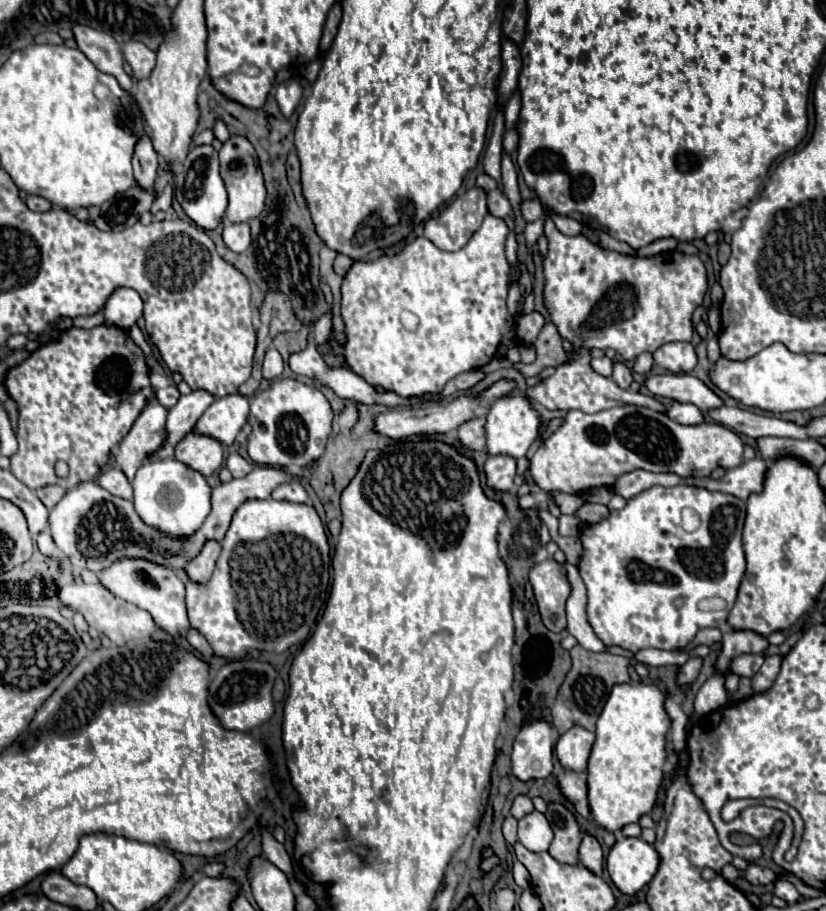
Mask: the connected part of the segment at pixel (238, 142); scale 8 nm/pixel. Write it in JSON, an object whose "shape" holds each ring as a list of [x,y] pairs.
{"shape":[[[230,136],[230,140],[224,142],[224,146],[220,150],[220,174],[222,174],[224,186],[228,190],[228,208],[224,214],[226,220],[248,222],[248,220],[256,218],[264,208],[266,188],[264,188],[260,166],[258,166],[256,150],[252,148],[252,144],[246,138]]]}

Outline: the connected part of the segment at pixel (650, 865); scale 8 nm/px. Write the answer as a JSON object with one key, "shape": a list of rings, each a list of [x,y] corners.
{"shape":[[[622,838],[610,848],[606,868],[610,880],[622,894],[636,894],[656,874],[660,856],[642,838]]]}

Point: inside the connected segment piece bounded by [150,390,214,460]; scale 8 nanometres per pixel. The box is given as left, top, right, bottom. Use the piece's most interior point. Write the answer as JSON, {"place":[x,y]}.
{"place":[181,419]}

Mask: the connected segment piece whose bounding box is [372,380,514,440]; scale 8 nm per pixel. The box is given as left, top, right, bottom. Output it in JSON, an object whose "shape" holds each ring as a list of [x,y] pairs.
{"shape":[[[500,380],[492,388],[488,388],[480,398],[466,398],[466,396],[462,396],[462,398],[456,398],[456,400],[450,400],[450,402],[444,402],[444,404],[432,404],[432,406],[426,406],[426,408],[388,410],[388,412],[376,414],[372,430],[376,434],[382,434],[382,436],[390,438],[390,440],[410,440],[410,438],[424,436],[424,434],[446,434],[448,430],[456,430],[466,420],[470,420],[474,416],[480,416],[480,414],[486,414],[490,404],[492,404],[492,400],[508,394],[512,388],[514,388],[514,382]]]}

